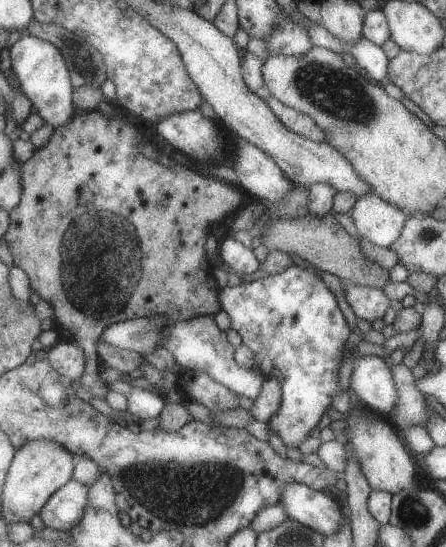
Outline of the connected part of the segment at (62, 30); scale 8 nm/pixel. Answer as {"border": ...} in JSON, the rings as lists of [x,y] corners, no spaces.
{"border":[[[36,19],[26,34],[38,36],[62,50],[76,88],[101,88],[109,80],[105,55],[81,33],[70,31],[60,24],[43,24]]]}

